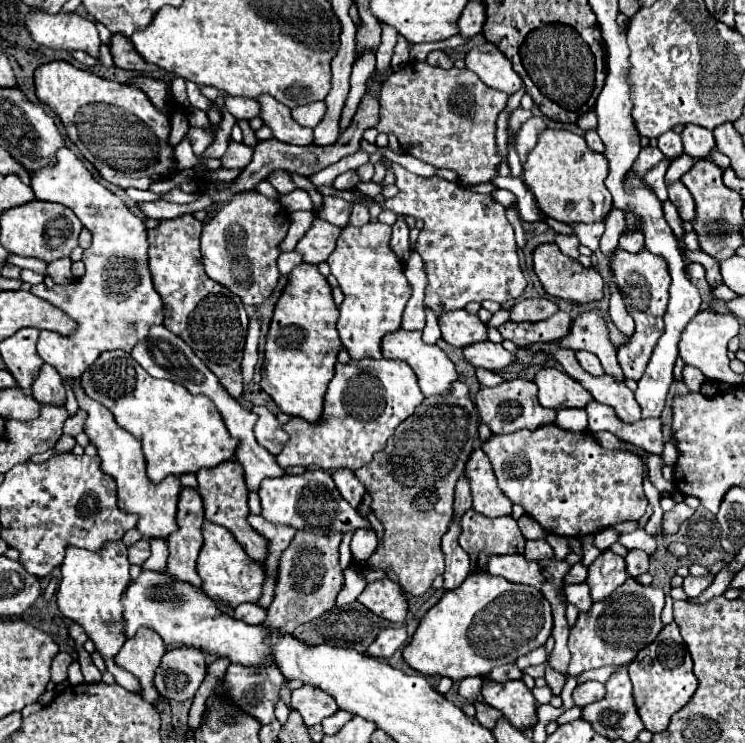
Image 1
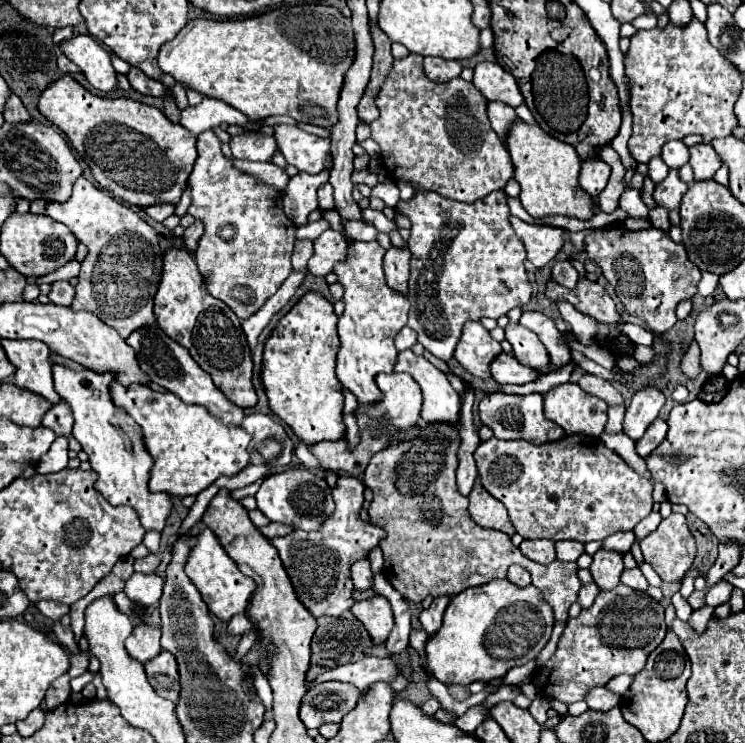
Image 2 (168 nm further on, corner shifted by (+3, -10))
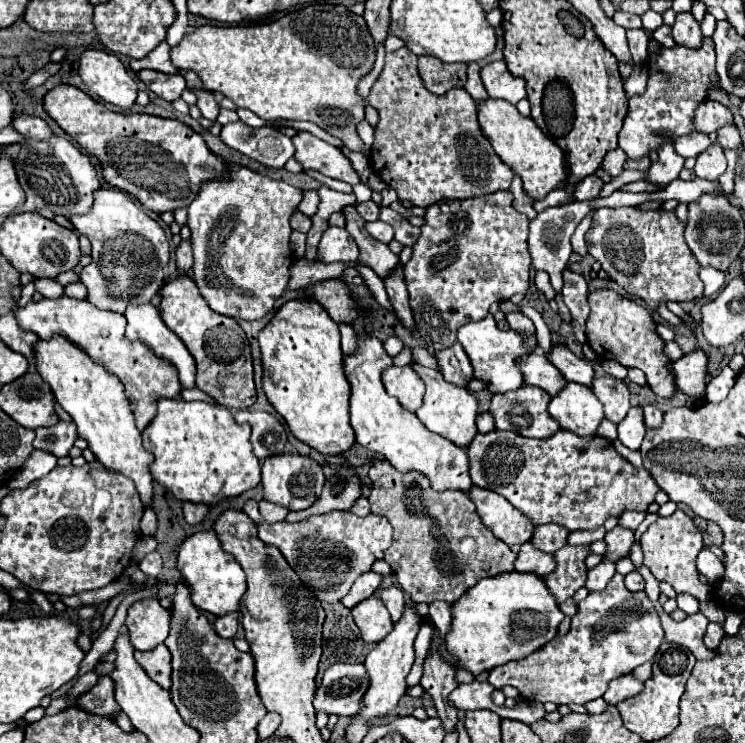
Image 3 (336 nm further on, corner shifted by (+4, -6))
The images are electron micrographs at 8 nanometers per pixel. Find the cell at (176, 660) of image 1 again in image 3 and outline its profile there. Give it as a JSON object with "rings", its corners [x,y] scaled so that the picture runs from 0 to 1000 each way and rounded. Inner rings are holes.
{"rings":[[[220,867],[209,869],[207,875],[201,878],[180,878],[180,886],[185,888],[185,894],[196,902],[196,907],[209,918],[215,921],[220,929],[228,929],[228,907],[231,907],[231,899],[228,899],[228,878]]]}

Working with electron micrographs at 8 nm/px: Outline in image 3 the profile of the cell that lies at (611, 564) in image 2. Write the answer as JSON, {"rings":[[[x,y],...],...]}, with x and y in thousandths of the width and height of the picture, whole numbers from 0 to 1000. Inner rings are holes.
{"rings":[[[827,708],[821,716],[816,716],[811,721],[811,729],[813,729],[813,743],[811,743],[808,754],[830,756],[832,751],[838,751],[843,746],[843,740],[846,740],[846,735],[851,729],[851,716]]]}

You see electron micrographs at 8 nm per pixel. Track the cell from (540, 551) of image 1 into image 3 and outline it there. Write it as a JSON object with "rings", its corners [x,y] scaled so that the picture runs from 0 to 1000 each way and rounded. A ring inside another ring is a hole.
{"rings":[[[728,705],[728,708],[719,708],[711,729],[728,740],[728,743],[736,743],[736,746],[744,746],[746,740],[752,740],[757,732],[760,732],[760,724],[762,724],[762,716],[754,711],[754,708],[746,708],[746,705]]]}

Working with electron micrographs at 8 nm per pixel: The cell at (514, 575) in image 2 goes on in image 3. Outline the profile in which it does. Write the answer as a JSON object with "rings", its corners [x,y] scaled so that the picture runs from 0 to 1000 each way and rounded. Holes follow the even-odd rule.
{"rings":[[[706,729],[706,732],[701,732],[701,738],[695,743],[693,767],[730,775],[730,773],[744,767],[744,748],[741,746],[730,746],[730,743],[719,740],[711,729]]]}

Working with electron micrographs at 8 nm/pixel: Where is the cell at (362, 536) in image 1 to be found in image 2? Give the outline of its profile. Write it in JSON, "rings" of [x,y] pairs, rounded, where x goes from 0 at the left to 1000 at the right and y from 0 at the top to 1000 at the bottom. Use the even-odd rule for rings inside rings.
{"rings":[[[479,754],[471,762],[471,775],[474,775],[477,794],[482,794],[482,797],[495,794],[501,789],[501,770],[498,770],[498,762],[495,762],[495,754]]]}

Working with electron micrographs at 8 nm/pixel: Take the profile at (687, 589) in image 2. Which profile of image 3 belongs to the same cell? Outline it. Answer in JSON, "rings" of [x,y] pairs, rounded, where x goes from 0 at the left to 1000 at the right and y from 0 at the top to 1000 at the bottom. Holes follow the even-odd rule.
{"rings":[[[945,738],[945,740],[937,746],[937,751],[934,751],[934,764],[937,764],[937,770],[940,770],[942,775],[950,778],[950,786],[956,786],[956,789],[961,789],[961,786],[969,781],[969,775],[972,775],[972,759],[969,759],[950,738]]]}

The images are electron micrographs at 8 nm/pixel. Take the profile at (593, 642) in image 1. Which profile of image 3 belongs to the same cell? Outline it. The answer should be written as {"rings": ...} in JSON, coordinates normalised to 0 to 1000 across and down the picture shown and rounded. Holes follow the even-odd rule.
{"rings":[[[824,773],[808,797],[792,797],[787,808],[776,813],[776,824],[768,829],[768,840],[760,856],[736,864],[717,880],[682,891],[658,902],[655,918],[663,926],[690,923],[703,942],[744,945],[752,948],[787,948],[805,939],[816,926],[816,918],[870,891],[883,878],[891,861],[883,824],[867,797],[846,797],[838,789],[838,775]]]}

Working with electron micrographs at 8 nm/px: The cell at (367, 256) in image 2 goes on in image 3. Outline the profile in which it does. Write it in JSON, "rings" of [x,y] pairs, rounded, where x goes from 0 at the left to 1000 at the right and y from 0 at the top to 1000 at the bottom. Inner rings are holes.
{"rings":[[[478,447],[481,466],[472,476],[462,476],[459,493],[462,503],[470,514],[472,533],[470,533],[470,568],[478,581],[478,595],[489,603],[510,611],[537,635],[564,633],[577,643],[583,659],[623,659],[628,662],[634,654],[631,646],[631,627],[626,606],[612,600],[609,595],[596,592],[591,584],[572,579],[572,573],[561,565],[558,557],[542,552],[532,536],[521,533],[510,503],[515,495],[526,493],[526,482],[515,471],[515,460],[505,455],[499,447]]]}

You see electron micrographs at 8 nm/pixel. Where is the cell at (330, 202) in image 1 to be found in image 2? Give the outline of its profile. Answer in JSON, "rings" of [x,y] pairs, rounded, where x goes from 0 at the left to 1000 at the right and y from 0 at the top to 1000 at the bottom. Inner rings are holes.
{"rings":[[[474,296],[474,299],[460,299],[466,315],[477,323],[503,323],[506,320],[506,307],[503,304],[495,304],[493,299],[487,296]]]}

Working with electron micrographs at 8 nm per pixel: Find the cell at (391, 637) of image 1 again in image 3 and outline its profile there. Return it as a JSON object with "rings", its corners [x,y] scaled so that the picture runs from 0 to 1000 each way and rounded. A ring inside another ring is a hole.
{"rings":[[[526,789],[526,791],[518,791],[518,794],[510,799],[510,808],[518,813],[518,818],[521,818],[523,829],[526,829],[526,837],[532,840],[532,837],[540,832],[542,818],[545,818],[545,805],[542,805],[542,797],[540,797],[537,791]]]}

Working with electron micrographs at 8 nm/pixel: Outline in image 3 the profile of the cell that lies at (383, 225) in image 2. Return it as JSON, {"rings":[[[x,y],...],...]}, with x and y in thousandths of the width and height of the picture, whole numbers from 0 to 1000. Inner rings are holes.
{"rings":[[[510,280],[510,296],[529,307],[529,320],[542,331],[553,331],[564,315],[561,307],[556,307],[542,291],[529,285],[526,280]]]}

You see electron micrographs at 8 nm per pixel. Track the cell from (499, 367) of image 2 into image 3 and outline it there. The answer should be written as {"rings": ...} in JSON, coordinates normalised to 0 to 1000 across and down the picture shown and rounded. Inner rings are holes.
{"rings":[[[725,466],[717,474],[695,482],[693,493],[695,493],[695,498],[703,506],[703,517],[722,520],[730,528],[736,528],[738,533],[749,530],[749,525],[754,525],[754,520],[760,517],[760,511],[749,501],[749,495],[741,493],[733,485],[733,479],[730,479],[730,474],[728,474]]]}

